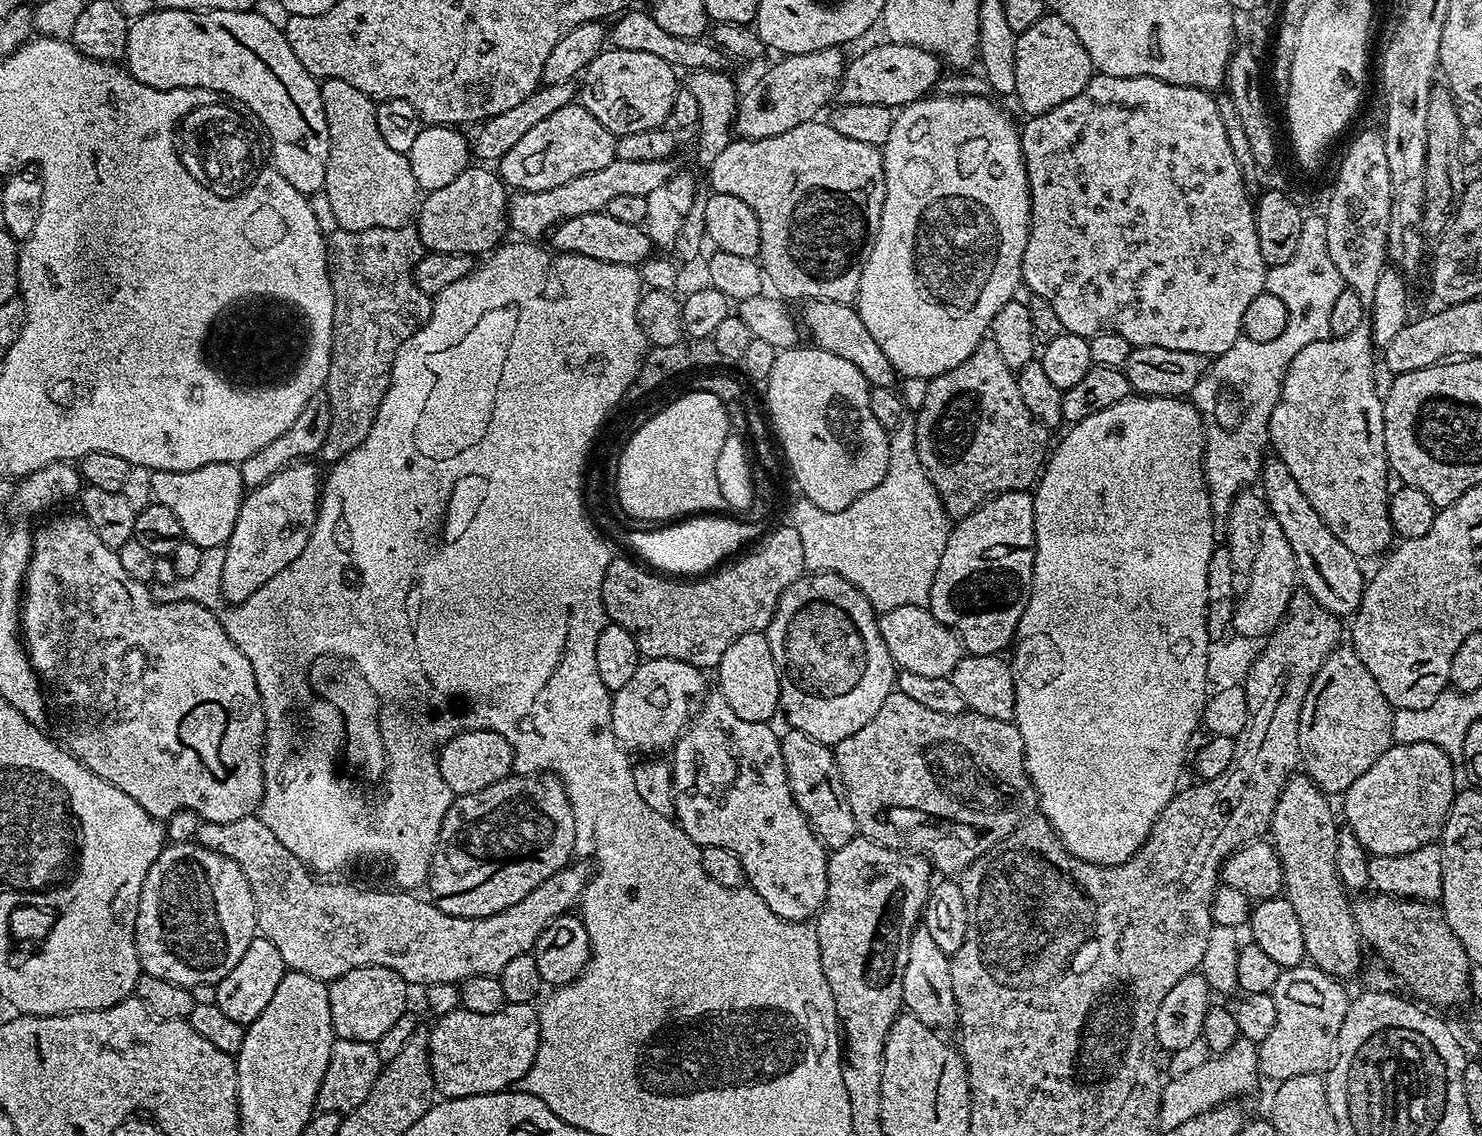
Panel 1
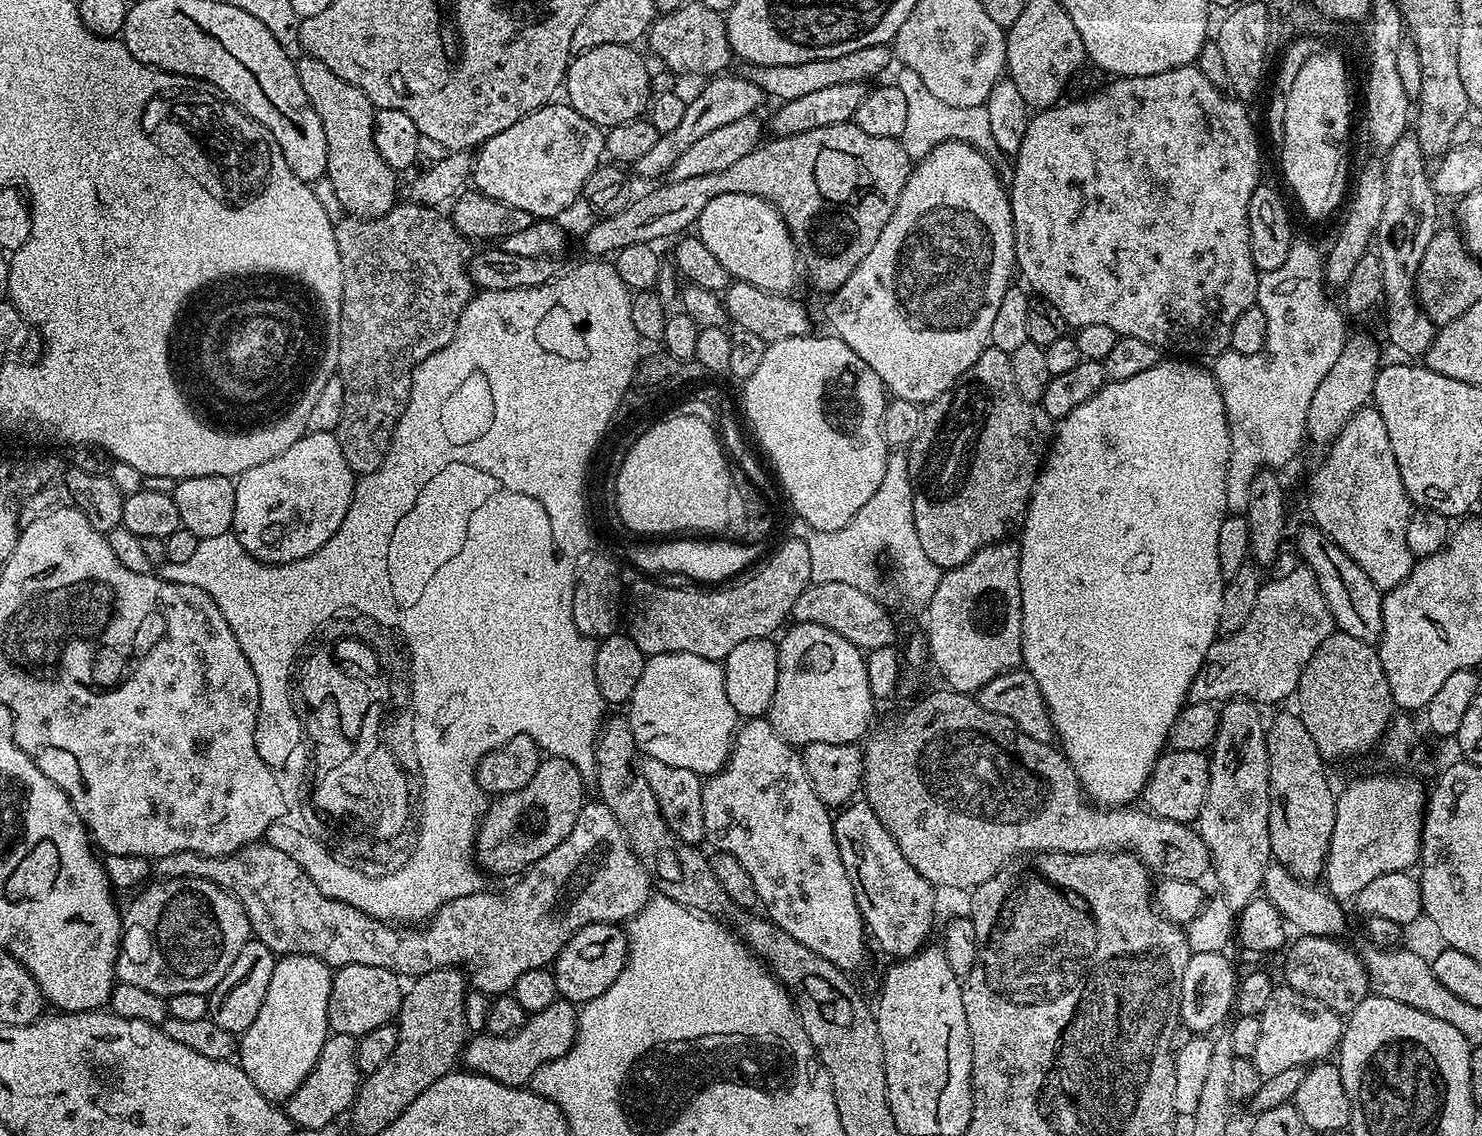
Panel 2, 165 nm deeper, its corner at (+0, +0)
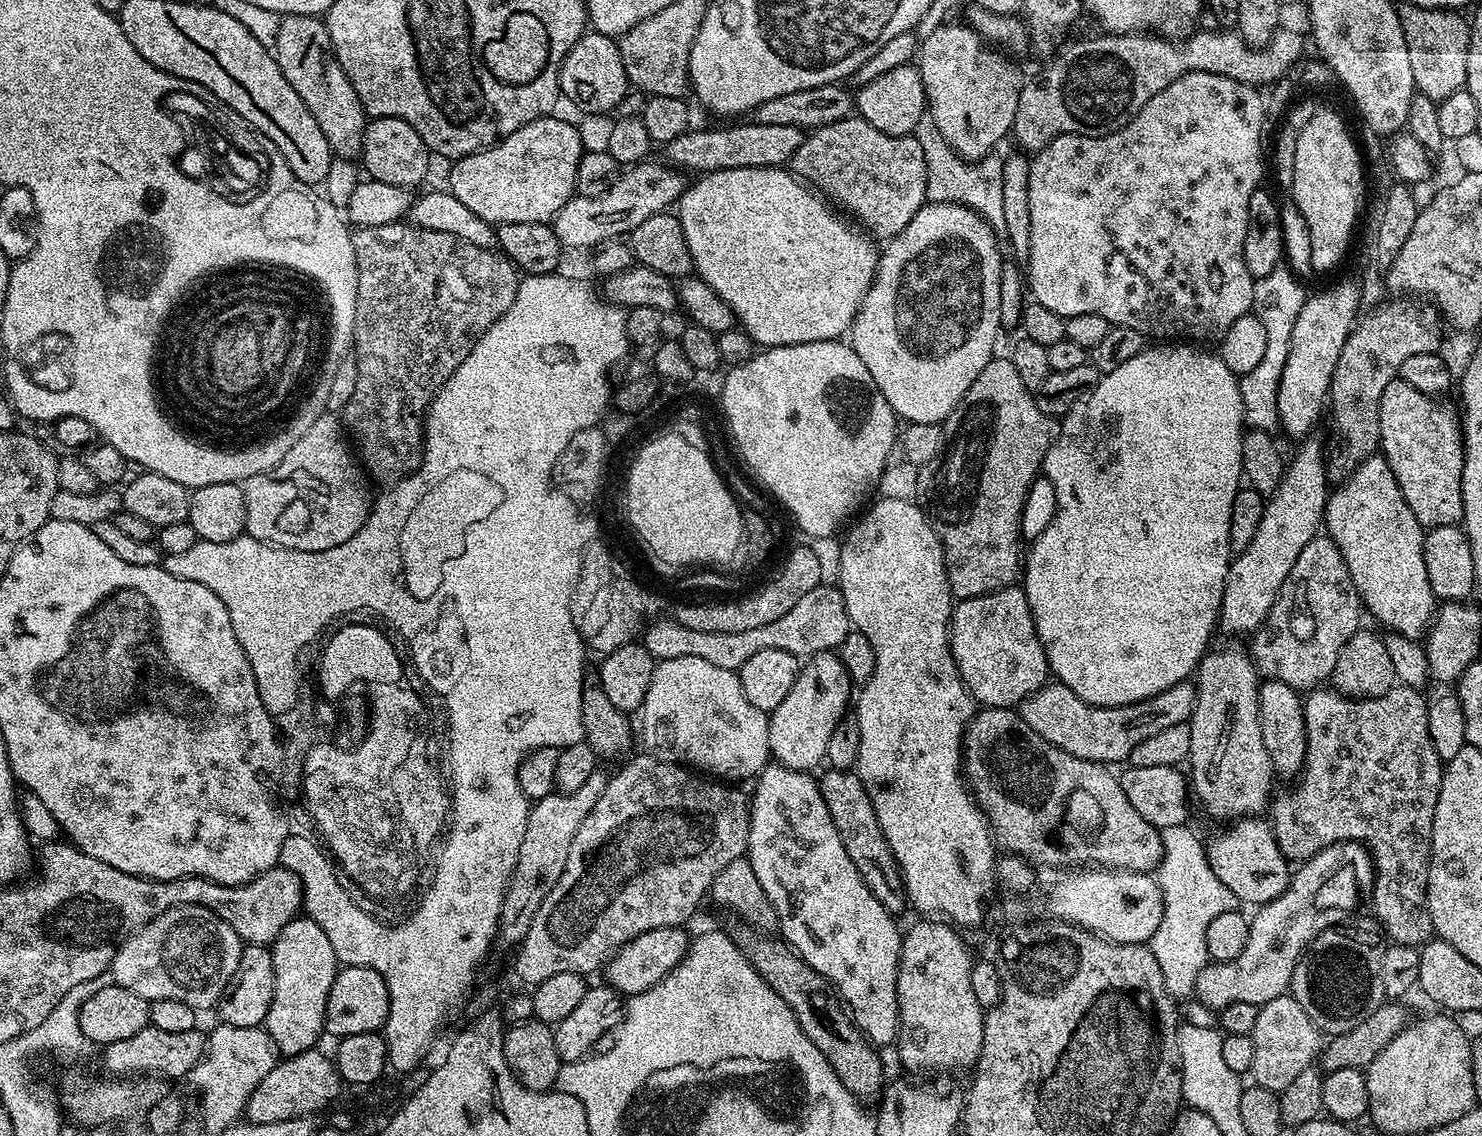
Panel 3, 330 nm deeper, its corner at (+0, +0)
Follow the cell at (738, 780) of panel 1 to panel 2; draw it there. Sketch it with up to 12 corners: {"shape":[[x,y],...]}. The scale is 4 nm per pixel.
{"shape":[[745,719],[705,837],[846,973],[866,929],[803,755]]}

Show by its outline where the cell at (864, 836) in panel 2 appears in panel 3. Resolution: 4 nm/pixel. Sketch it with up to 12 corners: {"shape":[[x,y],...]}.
{"shape":[[859,772],[818,780],[866,886],[888,912],[906,904],[900,867]]}

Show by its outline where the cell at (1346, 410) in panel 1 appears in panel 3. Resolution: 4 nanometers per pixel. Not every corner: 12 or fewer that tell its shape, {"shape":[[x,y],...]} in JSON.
{"shape":[[1383,455],[1323,527],[1367,615],[1419,641],[1438,604],[1425,529]]}

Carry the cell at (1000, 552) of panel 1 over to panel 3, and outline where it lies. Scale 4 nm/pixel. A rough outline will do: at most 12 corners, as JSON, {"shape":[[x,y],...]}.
{"shape":[[1023,587],[952,609],[977,705],[1015,709],[1050,669]]}

